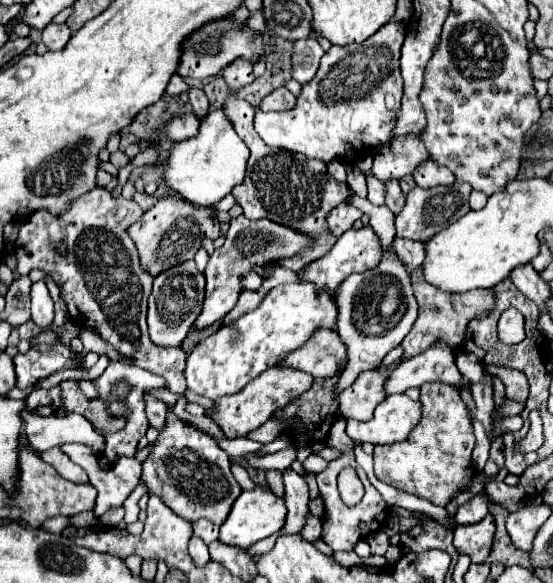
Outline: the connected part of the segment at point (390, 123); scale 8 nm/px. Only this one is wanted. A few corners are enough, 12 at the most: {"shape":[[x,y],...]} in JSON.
{"shape":[[405,27],[333,45],[269,147],[331,163],[389,143]]}

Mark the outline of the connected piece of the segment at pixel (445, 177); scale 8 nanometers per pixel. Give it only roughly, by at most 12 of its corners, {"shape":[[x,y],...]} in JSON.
{"shape":[[425,161],[413,173],[421,187],[451,187],[455,177],[447,167]]}

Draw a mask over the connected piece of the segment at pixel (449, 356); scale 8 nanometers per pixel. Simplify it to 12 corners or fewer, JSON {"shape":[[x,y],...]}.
{"shape":[[447,345],[401,361],[385,395],[429,381],[461,389],[463,375]]}

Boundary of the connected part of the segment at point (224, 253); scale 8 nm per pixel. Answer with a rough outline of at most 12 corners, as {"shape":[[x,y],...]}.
{"shape":[[231,219],[207,263],[195,325],[213,325],[237,303],[253,267],[313,247],[303,231]]}

